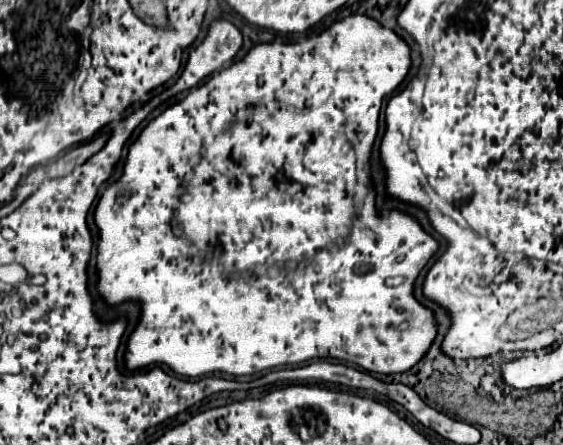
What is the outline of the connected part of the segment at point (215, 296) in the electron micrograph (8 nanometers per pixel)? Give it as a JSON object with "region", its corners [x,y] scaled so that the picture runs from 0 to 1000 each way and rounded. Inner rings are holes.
{"region":[[[616,36],[602,49],[588,52],[570,76],[538,79],[526,94],[456,99],[432,135],[393,157],[361,193],[336,202],[321,229],[300,238],[286,261],[261,279],[250,306],[229,328],[218,396],[190,418],[169,472],[169,499],[176,512],[172,647],[190,683],[247,674],[254,688],[250,719],[226,769],[222,818],[229,831],[258,827],[265,818],[297,818],[307,836],[336,849],[385,836],[439,845],[492,822],[535,818],[556,804],[595,804],[627,813],[655,836],[702,840],[726,831],[755,800],[758,782],[773,764],[776,737],[769,701],[734,670],[734,634],[758,584],[776,566],[780,548],[755,517],[748,517],[737,490],[723,481],[698,472],[673,490],[666,476],[664,429],[632,467],[632,485],[627,485],[631,476],[623,449],[634,404],[631,328],[655,328],[659,337],[670,303],[677,225],[716,184],[726,148],[726,103],[698,67],[680,63],[652,36]],[[655,270],[663,270],[663,288],[652,283]],[[321,539],[346,553],[346,562],[339,562],[336,571],[321,571]]]}

